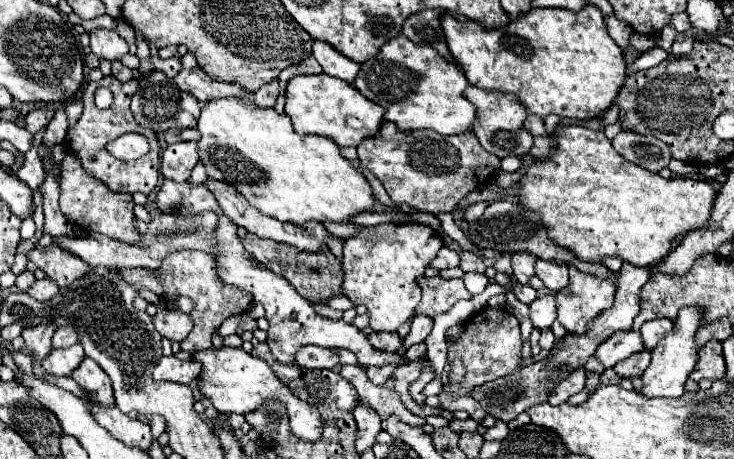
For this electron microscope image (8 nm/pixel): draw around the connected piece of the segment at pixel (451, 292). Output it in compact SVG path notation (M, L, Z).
M422 277L420 287L422 287L422 301L416 307L416 313L424 313L428 317L434 317L438 313L446 313L456 301L472 297L466 291L462 279Z

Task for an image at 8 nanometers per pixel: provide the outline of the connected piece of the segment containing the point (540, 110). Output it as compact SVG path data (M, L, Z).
M586 5L578 13L568 9L530 9L526 15L510 21L502 29L484 29L475 21L460 23L452 15L444 15L442 27L454 59L472 85L484 91L512 93L528 113L540 117L550 113L578 121L600 117L612 107L626 79L624 53L608 35L604 15L594 5Z

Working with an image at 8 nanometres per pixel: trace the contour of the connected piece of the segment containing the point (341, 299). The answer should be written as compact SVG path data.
M344 295L330 297L328 301L322 301L322 303L328 305L328 307L332 307L332 309L340 309L340 311L346 311L346 309L352 309L352 307L354 307L354 305L348 303L348 297L344 297Z

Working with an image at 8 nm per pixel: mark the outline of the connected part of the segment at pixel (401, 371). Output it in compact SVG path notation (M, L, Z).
M418 361L411 362L407 365L402 365L395 369L393 378L395 380L395 390L398 391L402 403L406 405L408 411L412 411L418 417L426 417L426 415L442 415L446 419L454 419L448 411L438 411L438 409L426 409L426 407L418 407L411 398L408 387L410 383L420 376L421 363Z

